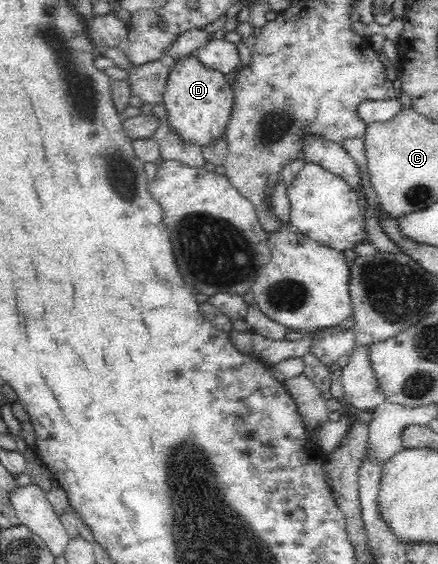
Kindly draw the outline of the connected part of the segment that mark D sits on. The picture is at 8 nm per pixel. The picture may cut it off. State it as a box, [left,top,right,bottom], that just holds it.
[162,53,234,150]

